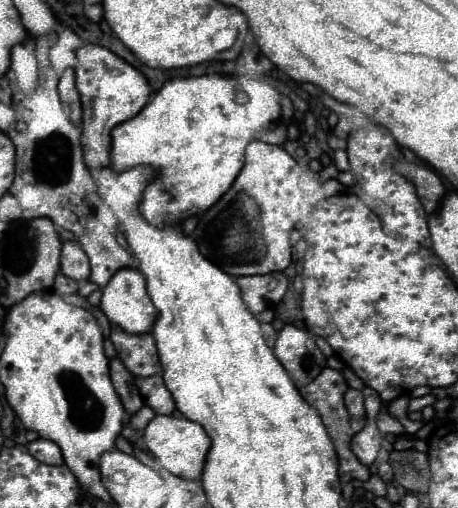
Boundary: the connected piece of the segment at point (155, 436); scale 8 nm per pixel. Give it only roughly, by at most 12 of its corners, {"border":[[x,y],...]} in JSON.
{"border":[[154,416],[144,444],[170,474],[198,480],[210,438],[188,418]]}

